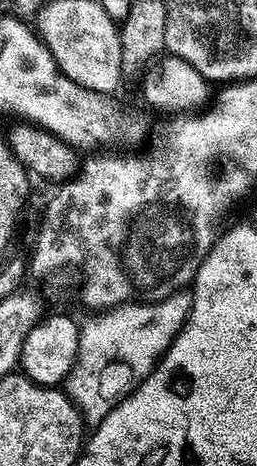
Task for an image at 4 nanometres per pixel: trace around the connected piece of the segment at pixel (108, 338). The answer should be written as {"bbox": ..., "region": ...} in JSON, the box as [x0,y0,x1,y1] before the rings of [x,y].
{"bbox":[64,292,191,427],"region":[[[174,292],[161,300],[129,300],[103,309],[101,311],[103,314],[81,323],[78,332],[78,354],[74,358],[74,367],[65,380],[64,390],[70,395],[71,402],[77,406],[87,427],[99,426],[108,416],[108,412],[117,406],[137,383],[154,371],[158,359],[174,343],[174,337],[178,335],[178,331],[182,329],[190,314],[191,295],[182,293],[186,292]]]}

